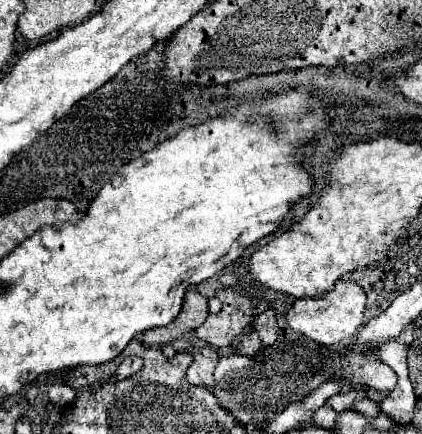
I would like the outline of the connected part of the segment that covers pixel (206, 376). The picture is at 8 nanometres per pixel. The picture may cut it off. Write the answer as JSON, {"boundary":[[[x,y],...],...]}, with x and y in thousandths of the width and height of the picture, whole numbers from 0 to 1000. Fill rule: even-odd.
{"boundary":[[[464,802],[460,806],[460,834],[445,848],[445,880],[464,885],[464,889],[488,889],[502,894],[507,889],[507,843],[519,829],[517,816],[502,802]]]}

